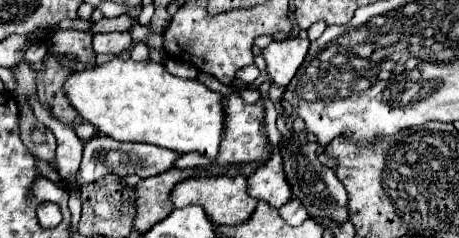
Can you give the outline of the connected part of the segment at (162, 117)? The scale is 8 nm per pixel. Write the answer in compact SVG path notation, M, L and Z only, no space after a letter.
M113 58L105 64L73 72L63 92L77 114L93 124L101 134L121 142L147 142L175 152L201 152L215 158L223 134L221 94L197 80L169 74L163 64Z

